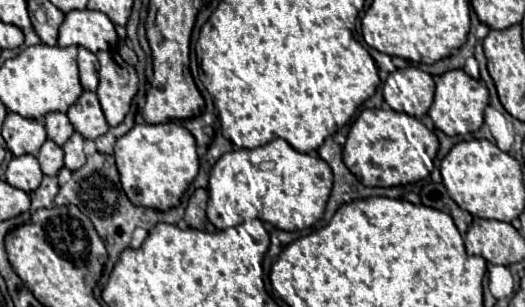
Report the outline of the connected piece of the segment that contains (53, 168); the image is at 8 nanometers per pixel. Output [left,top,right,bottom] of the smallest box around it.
[36,139,64,177]

